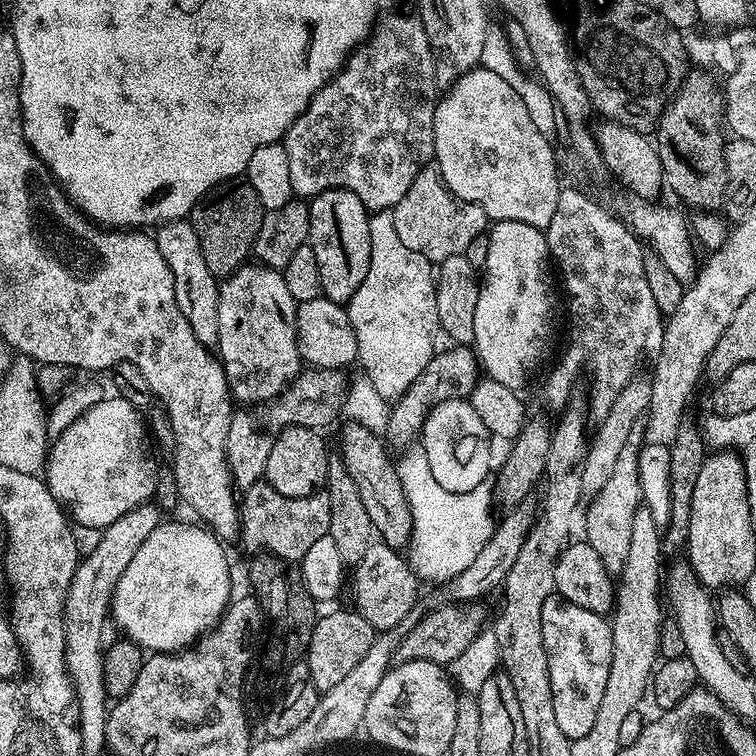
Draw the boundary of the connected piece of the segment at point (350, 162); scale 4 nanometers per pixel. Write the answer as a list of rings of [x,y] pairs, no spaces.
[[[389,11],[377,19],[371,32],[368,33],[367,40],[361,40],[348,53],[344,63],[340,65],[337,75],[333,76],[327,84],[320,86],[319,92],[314,93],[304,112],[289,126],[282,143],[286,150],[286,158],[290,158],[290,182],[292,191],[297,197],[311,198],[328,188],[345,188],[358,194],[358,198],[362,198],[364,207],[369,210],[391,210],[406,194],[406,190],[410,190],[416,175],[433,159],[435,150],[434,116],[438,101],[436,59],[432,56],[432,47],[426,38],[426,30],[422,26],[419,15],[403,16],[402,13],[396,11]]]

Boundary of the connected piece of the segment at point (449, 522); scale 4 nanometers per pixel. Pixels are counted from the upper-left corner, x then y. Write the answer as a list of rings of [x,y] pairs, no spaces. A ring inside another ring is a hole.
[[[423,450],[416,452],[405,451],[404,457],[398,460],[396,472],[400,475],[402,490],[406,494],[406,502],[410,506],[412,515],[412,538],[406,556],[412,566],[412,571],[416,573],[421,581],[424,580],[445,580],[451,582],[455,580],[474,558],[478,558],[478,553],[482,551],[482,546],[492,536],[494,519],[492,520],[492,500],[494,504],[494,492],[488,489],[487,483],[480,484],[469,492],[451,492],[444,490],[442,486],[434,480],[434,474],[428,472],[426,454]]]

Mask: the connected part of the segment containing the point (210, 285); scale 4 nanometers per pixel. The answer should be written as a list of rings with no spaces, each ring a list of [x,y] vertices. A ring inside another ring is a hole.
[[[191,219],[170,220],[155,229],[154,239],[162,258],[166,258],[166,266],[170,266],[170,274],[174,278],[174,298],[178,302],[178,310],[190,322],[190,330],[198,338],[198,342],[205,346],[216,344],[218,338],[218,287],[217,277],[212,276],[206,266],[199,244],[198,234]]]

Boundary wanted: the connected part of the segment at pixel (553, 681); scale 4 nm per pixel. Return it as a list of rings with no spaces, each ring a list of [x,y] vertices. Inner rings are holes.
[[[558,594],[553,596],[542,606],[542,642],[546,646],[546,658],[550,666],[550,686],[554,694],[554,715],[558,717],[558,726],[562,734],[566,734],[569,742],[582,738],[594,726],[594,717],[598,715],[598,706],[602,706],[602,694],[606,691],[606,678],[610,678],[610,662],[612,661],[612,626],[601,613],[591,612],[582,606],[574,606],[574,602],[564,600]]]

